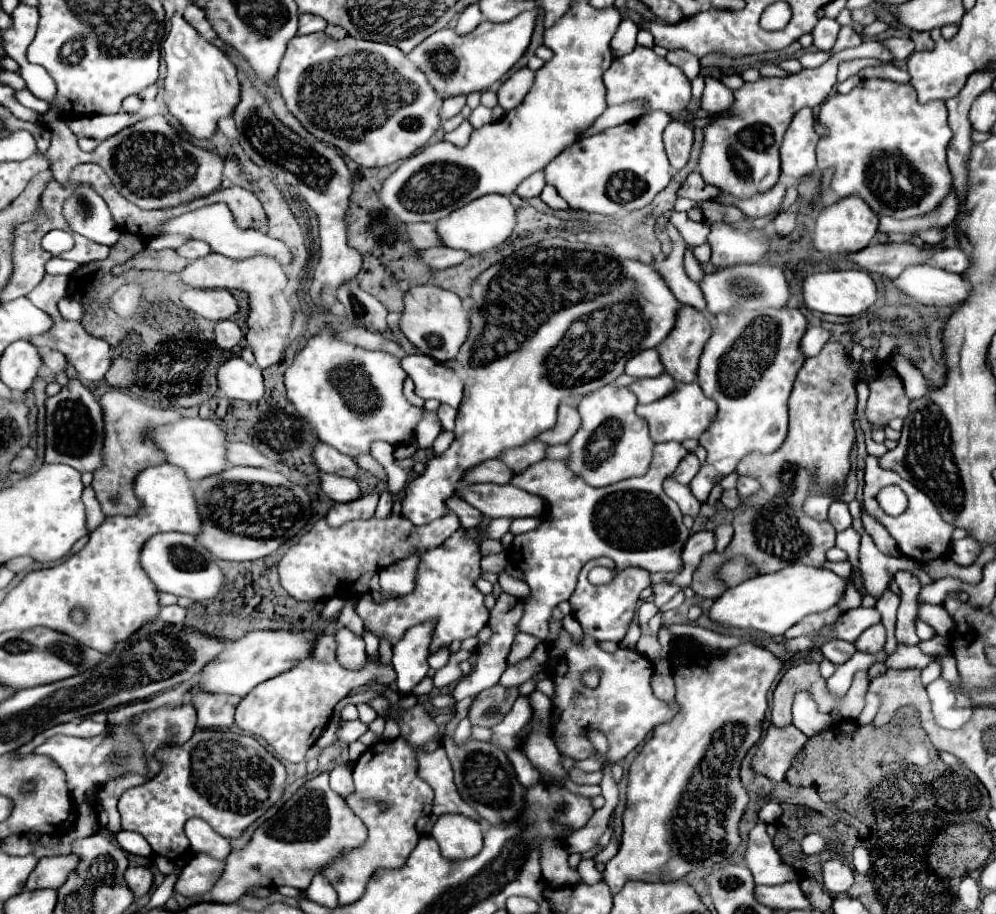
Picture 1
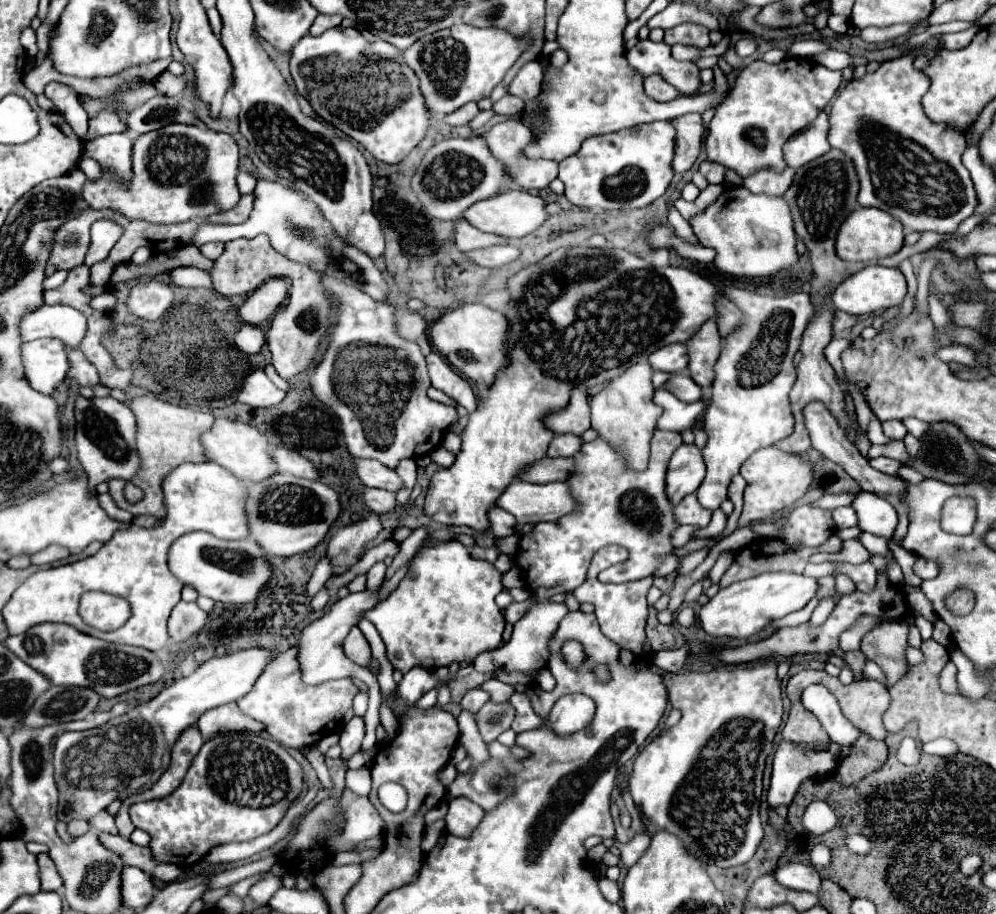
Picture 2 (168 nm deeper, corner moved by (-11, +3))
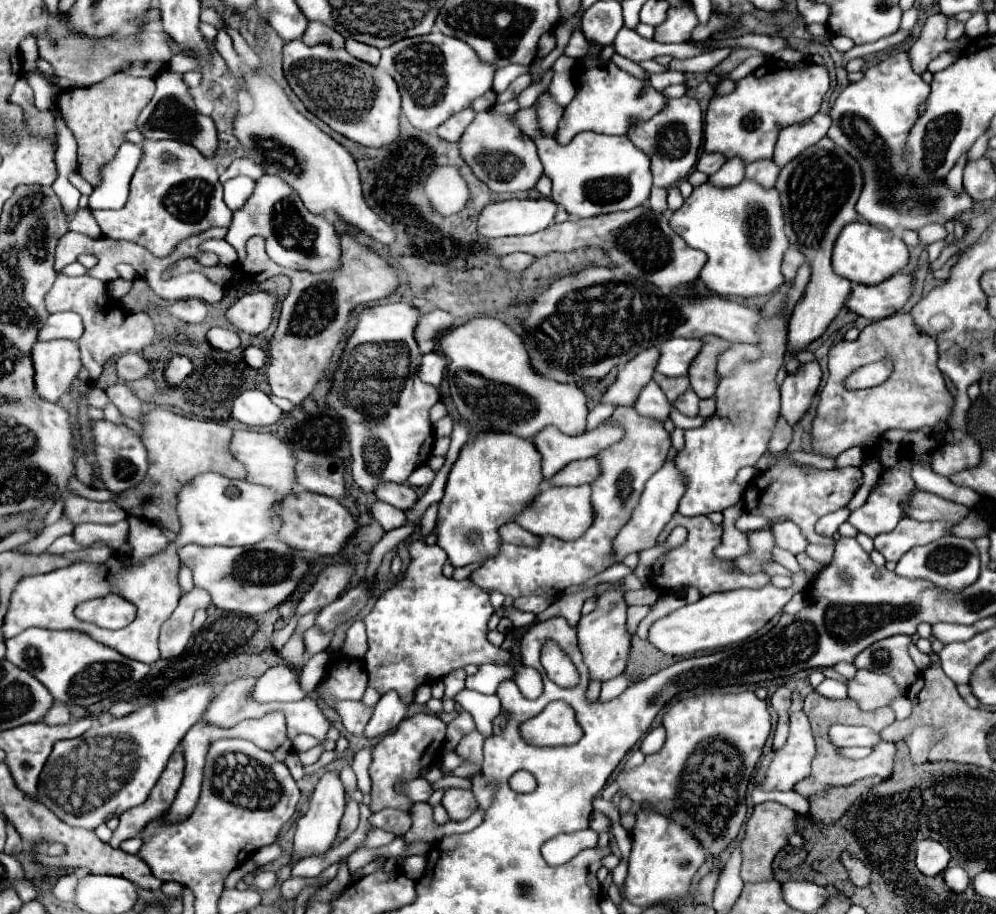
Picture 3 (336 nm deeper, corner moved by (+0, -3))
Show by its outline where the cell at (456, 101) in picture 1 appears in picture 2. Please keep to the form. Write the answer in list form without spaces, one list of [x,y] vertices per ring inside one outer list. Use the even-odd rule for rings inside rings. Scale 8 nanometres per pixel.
[[[466,103],[464,107],[460,107],[458,111],[454,111],[454,113],[450,113],[450,115],[446,115],[444,117],[444,121],[448,123],[448,125],[454,125],[454,127],[460,127],[460,125],[468,125],[476,115],[480,113],[480,109],[478,109],[478,105],[476,103]]]

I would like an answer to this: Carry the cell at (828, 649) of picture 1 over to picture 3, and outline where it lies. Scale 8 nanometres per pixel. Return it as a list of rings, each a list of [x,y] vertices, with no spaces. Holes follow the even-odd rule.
[[[859,669],[855,673],[855,677],[847,681],[847,687],[849,687],[849,697],[855,699],[859,703],[859,707],[865,711],[889,705],[889,701],[893,697],[905,695],[903,689],[899,689],[899,687],[895,687],[895,683],[891,683],[891,677],[871,673],[865,669]]]

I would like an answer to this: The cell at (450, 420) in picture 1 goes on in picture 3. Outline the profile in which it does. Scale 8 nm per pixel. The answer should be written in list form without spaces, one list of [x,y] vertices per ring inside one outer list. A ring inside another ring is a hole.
[[[387,303],[387,305],[363,307],[357,315],[357,327],[347,339],[347,345],[341,353],[337,371],[333,375],[333,385],[327,393],[329,407],[345,421],[349,433],[353,479],[365,491],[373,491],[373,487],[381,481],[405,483],[411,471],[429,459],[435,441],[429,409],[441,399],[441,395],[435,387],[427,387],[427,383],[421,383],[421,379],[417,377],[421,353],[413,339],[413,329],[417,325],[419,315],[421,311],[415,309],[411,303]]]

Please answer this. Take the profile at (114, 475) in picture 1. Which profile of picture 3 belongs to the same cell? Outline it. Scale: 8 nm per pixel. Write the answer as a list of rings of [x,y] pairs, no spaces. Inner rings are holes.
[[[153,409],[143,419],[143,433],[141,441],[147,449],[147,461],[149,469],[143,481],[129,491],[123,491],[115,497],[115,503],[133,517],[141,517],[153,523],[159,523],[163,529],[177,533],[179,531],[179,519],[175,515],[175,495],[187,479],[193,479],[195,475],[213,471],[221,473],[225,477],[241,479],[245,475],[243,465],[235,463],[231,455],[227,455],[227,443],[231,439],[231,429],[217,421],[199,421],[181,417],[167,409]]]

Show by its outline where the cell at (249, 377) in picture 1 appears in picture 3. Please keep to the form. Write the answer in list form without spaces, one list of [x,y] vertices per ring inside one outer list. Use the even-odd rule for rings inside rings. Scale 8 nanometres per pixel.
[[[259,389],[243,391],[235,401],[233,401],[233,411],[231,415],[251,427],[263,427],[263,425],[273,425],[279,421],[281,409]]]

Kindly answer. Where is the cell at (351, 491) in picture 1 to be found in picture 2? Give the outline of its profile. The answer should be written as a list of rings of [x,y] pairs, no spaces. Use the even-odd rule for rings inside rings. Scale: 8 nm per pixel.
[[[366,489],[364,501],[370,507],[370,511],[374,511],[378,515],[390,513],[396,509],[396,493],[390,493],[384,489]]]

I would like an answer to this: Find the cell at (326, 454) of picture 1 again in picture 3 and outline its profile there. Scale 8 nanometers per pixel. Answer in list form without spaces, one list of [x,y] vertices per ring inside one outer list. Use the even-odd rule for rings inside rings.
[[[393,481],[379,483],[373,489],[373,493],[375,493],[375,497],[379,501],[385,501],[385,503],[389,503],[393,507],[399,507],[399,509],[409,509],[417,501],[417,495],[415,495],[415,491],[409,485],[393,483]]]

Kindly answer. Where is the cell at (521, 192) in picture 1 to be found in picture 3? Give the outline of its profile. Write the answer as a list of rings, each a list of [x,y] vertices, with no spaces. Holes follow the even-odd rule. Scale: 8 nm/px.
[[[491,111],[477,113],[459,141],[459,151],[467,165],[471,165],[473,173],[495,193],[529,191],[543,175],[543,165],[537,157],[535,145],[527,139],[527,135],[517,131],[517,127],[509,121],[509,115],[497,117],[491,115]]]

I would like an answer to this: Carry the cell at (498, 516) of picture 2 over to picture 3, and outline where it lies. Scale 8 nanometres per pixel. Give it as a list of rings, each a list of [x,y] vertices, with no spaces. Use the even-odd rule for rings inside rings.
[[[505,523],[499,527],[499,537],[505,543],[513,543],[513,545],[537,545],[537,537],[531,535],[529,531],[525,531],[523,527],[519,527],[517,523]]]

